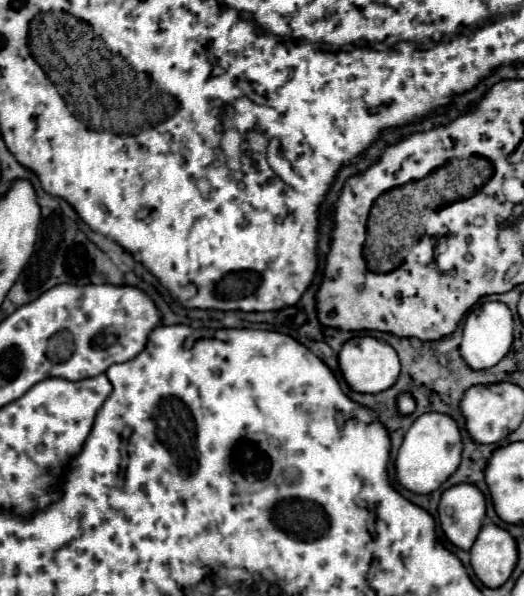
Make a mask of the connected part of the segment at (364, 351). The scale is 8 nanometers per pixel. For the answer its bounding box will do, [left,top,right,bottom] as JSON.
[339,337,399,393]

